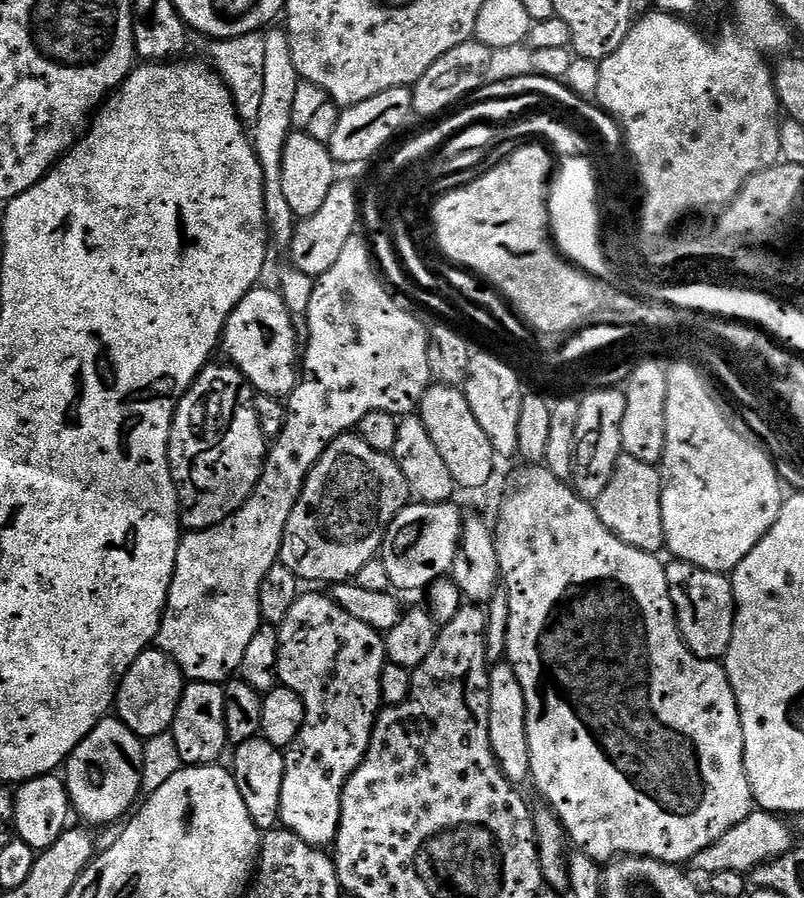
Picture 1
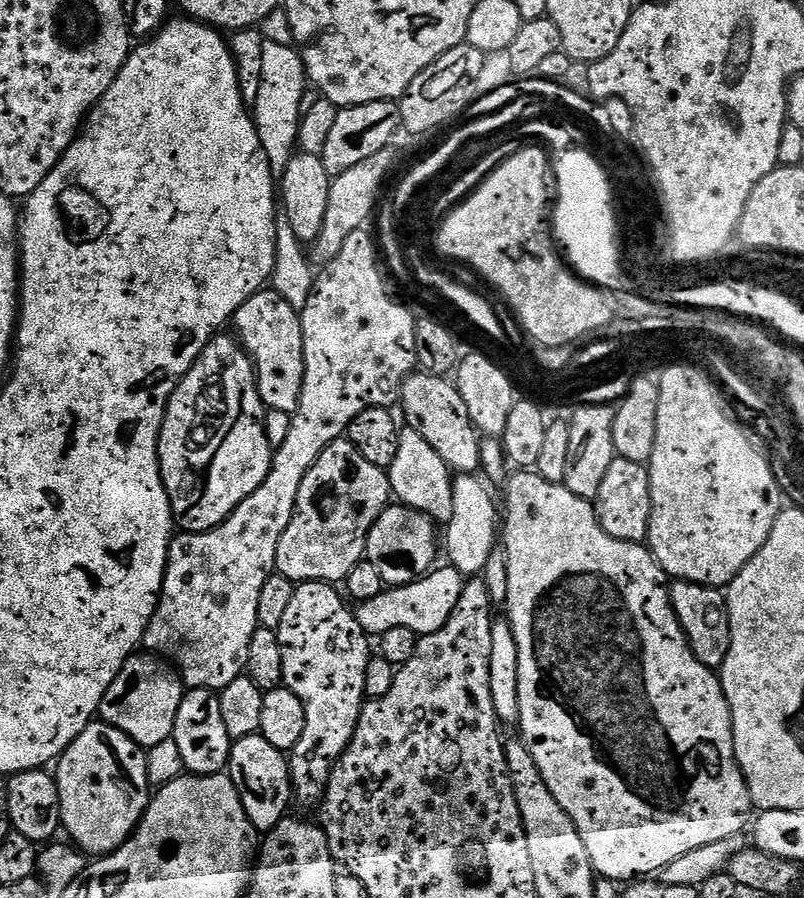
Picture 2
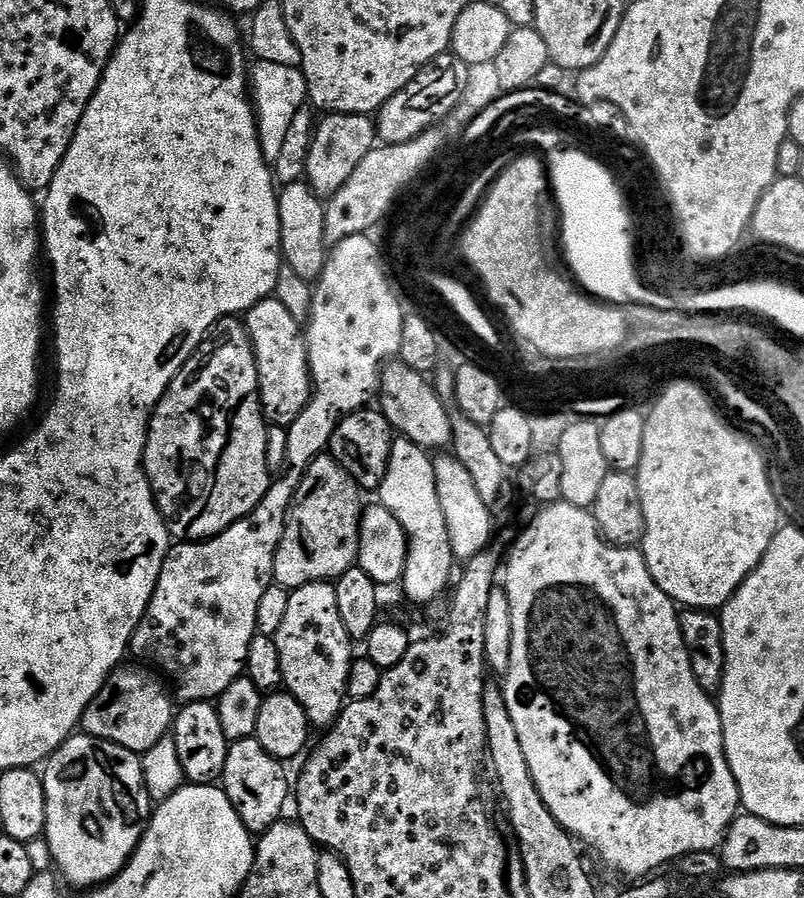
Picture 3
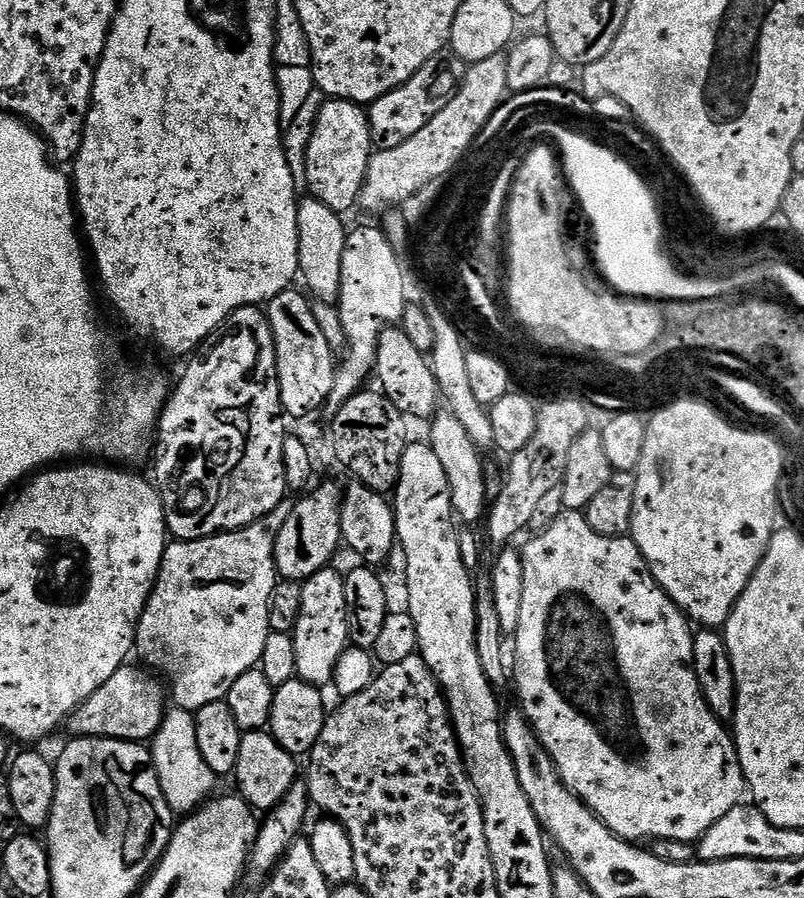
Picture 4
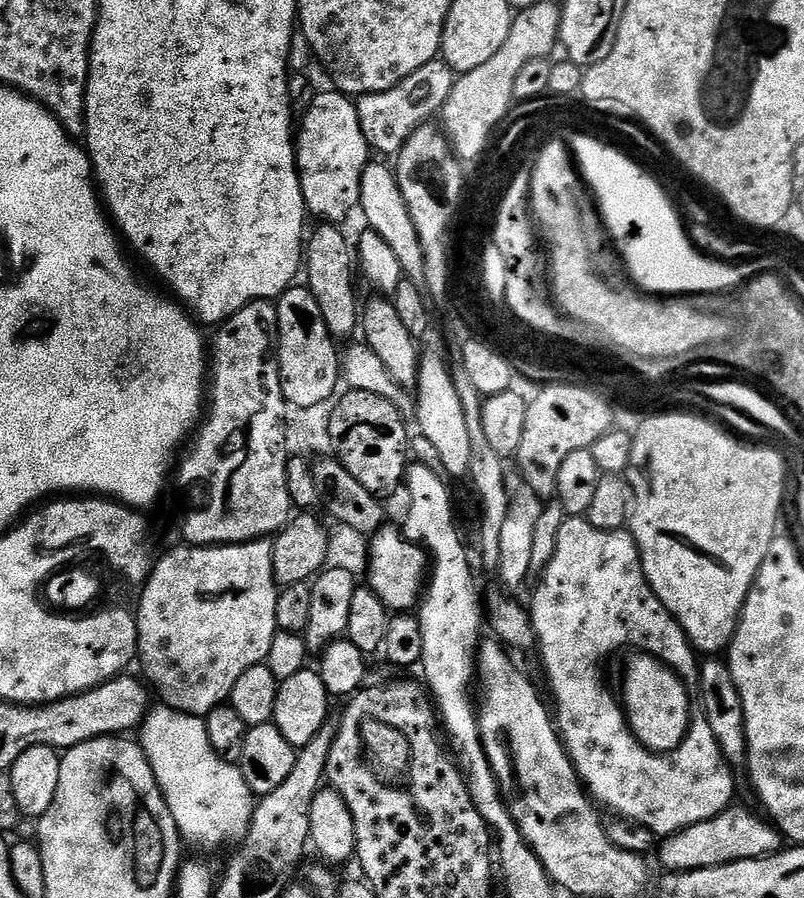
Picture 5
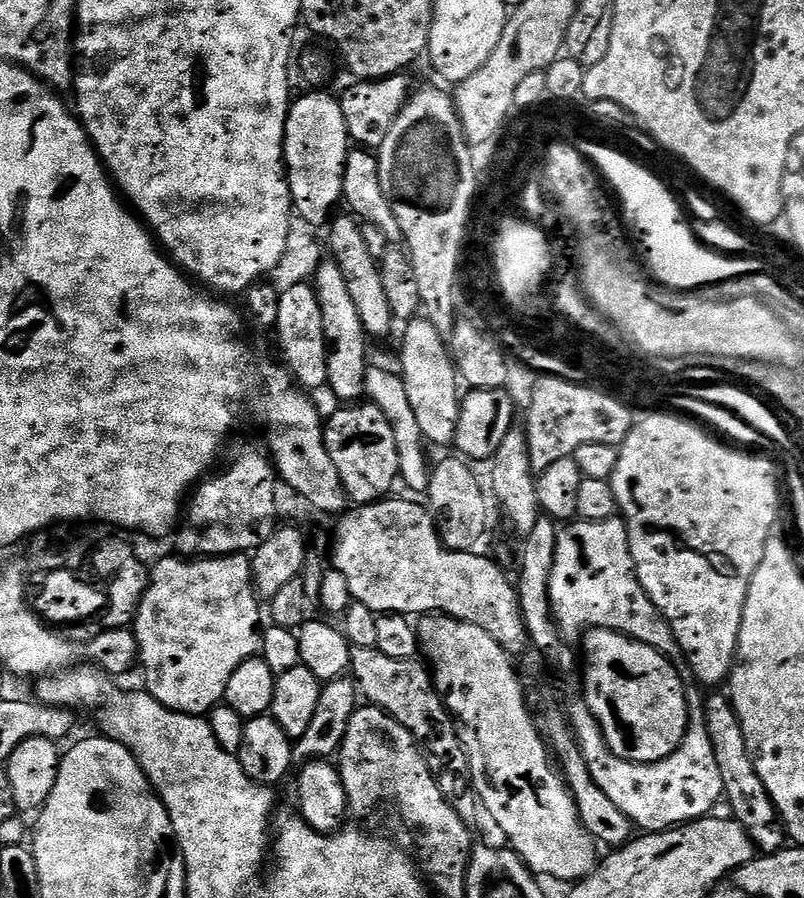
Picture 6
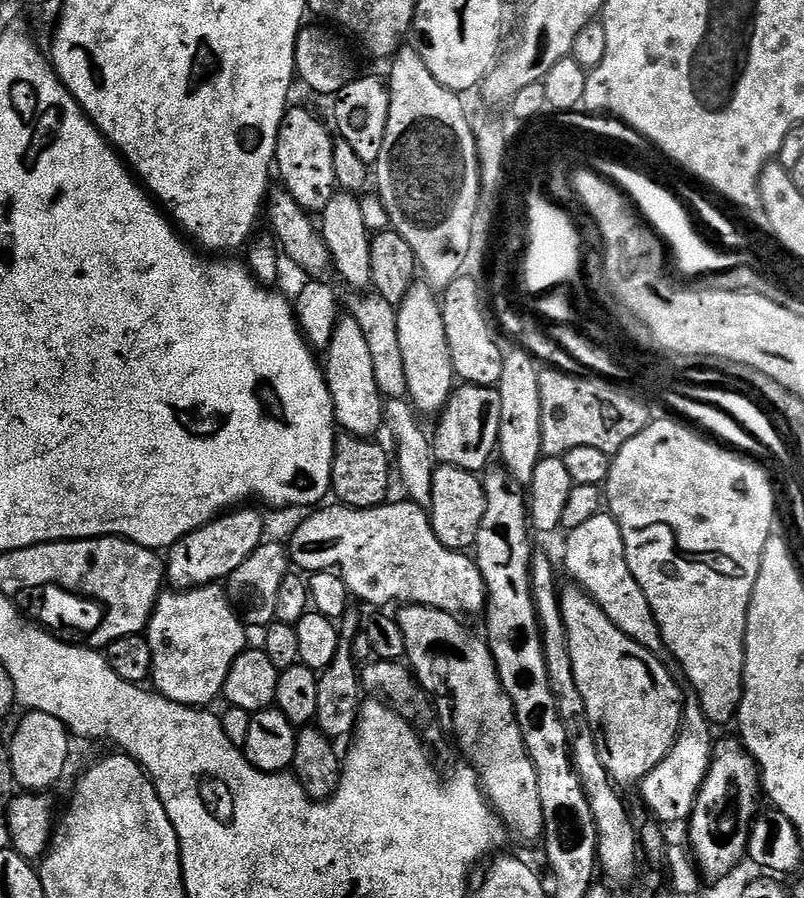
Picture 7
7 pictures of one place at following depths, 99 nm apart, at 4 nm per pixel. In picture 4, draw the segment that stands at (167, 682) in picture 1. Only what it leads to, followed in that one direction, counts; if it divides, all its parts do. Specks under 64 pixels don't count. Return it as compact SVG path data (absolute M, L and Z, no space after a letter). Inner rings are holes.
M135 667L118 669L106 683L94 690L94 694L90 694L90 698L74 709L66 721L66 728L72 731L73 737L99 736L101 740L133 742L148 742L155 737L166 715L166 692L160 689L161 681L151 671Z

